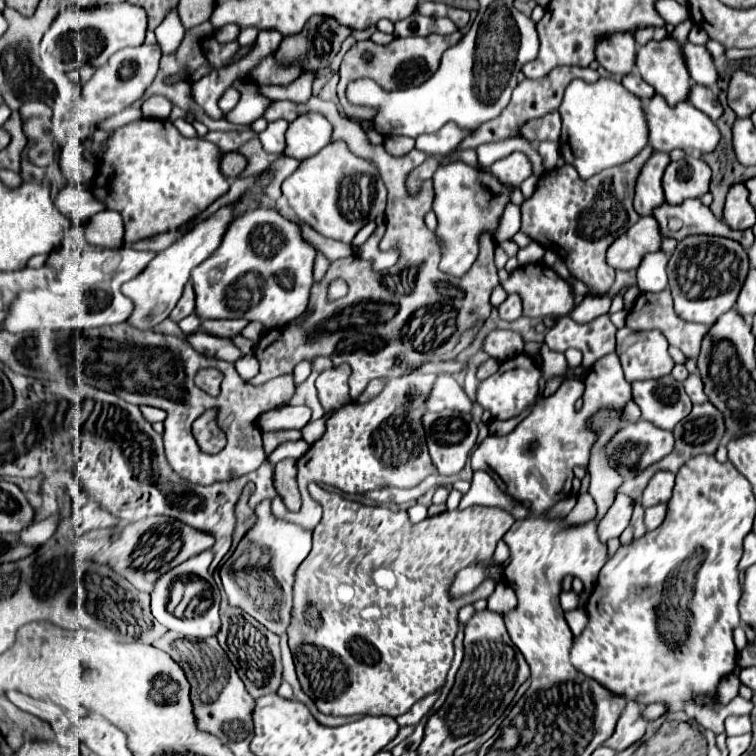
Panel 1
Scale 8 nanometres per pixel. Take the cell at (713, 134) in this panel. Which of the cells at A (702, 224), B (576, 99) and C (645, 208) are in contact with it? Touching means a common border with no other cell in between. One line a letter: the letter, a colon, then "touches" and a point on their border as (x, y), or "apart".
A: apart
B: touches (646, 123)
C: touches (661, 151)

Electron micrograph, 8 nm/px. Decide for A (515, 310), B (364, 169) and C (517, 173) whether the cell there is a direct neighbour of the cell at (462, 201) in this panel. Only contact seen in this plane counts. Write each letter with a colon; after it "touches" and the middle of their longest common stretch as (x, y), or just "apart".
A: apart
B: apart
C: touches (498, 180)

